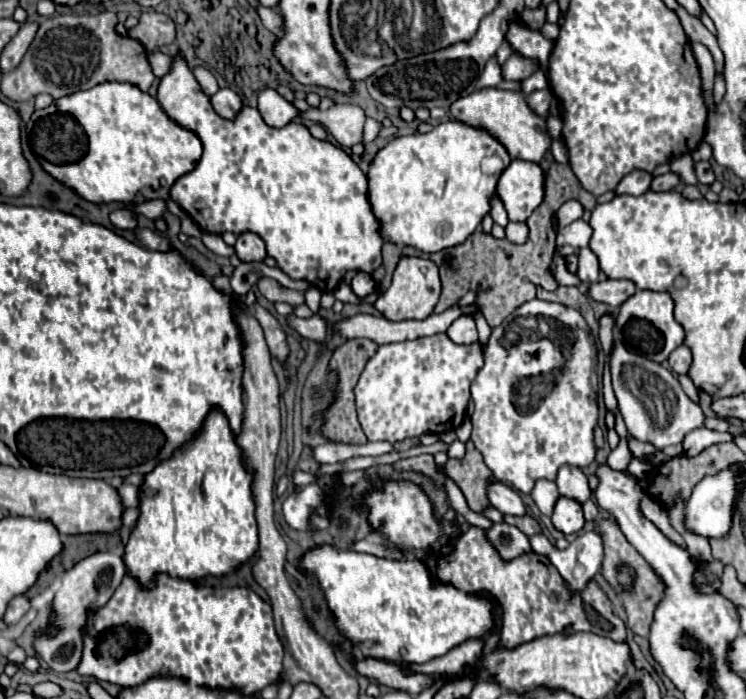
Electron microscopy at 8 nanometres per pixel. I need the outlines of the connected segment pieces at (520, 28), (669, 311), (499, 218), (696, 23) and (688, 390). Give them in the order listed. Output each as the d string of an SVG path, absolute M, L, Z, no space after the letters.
M515 20L509 26L507 38L509 38L513 50L517 50L519 54L525 54L529 58L539 60L541 66L547 68L547 60L549 60L549 54L553 50L553 42L547 40L547 38L543 38L541 32L529 30L525 24L521 24L519 20Z
M637 290L621 304L617 314L617 330L627 350L637 352L653 362L667 360L667 356L683 344L683 326L673 318L673 300L663 292Z
M491 194L491 196L489 196L489 204L491 204L491 216L493 216L493 220L495 220L497 224L501 224L501 226L507 226L509 218L507 218L507 212L505 212L505 208L503 208L503 202L501 202L495 194Z
M683 6L677 8L677 16L679 16L679 20L681 20L681 24L683 24L685 34L689 36L689 40L691 40L691 42L701 42L701 44L705 44L705 46L711 50L713 58L715 58L717 72L723 72L723 52L719 52L719 46L717 46L715 36L703 26L703 22L701 22L697 16L689 14Z
M679 375L678 381L683 388L683 391L693 400L696 404L699 404L699 390L695 388L693 382L687 375Z

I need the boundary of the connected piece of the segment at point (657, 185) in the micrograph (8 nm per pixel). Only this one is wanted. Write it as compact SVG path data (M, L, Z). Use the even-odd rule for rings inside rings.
M667 172L667 174L663 174L663 176L653 178L649 190L653 190L653 192L665 192L665 190L673 190L673 188L677 188L679 184L681 184L679 176L673 174L673 172Z

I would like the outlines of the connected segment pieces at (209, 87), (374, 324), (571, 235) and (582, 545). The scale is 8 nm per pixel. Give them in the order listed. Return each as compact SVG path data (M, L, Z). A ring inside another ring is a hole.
M195 66L195 68L193 68L193 74L195 74L197 82L201 84L201 88L203 88L203 92L205 92L207 96L213 96L213 94L219 90L215 76L213 76L207 68L203 68L203 66Z
M465 304L465 306L453 306L453 308L447 308L445 312L441 314L431 314L429 318L425 320L401 320L401 322L391 322L383 316L371 316L371 314L355 314L351 318L343 318L339 322L333 324L335 332L343 338L369 338L377 344L391 344L391 342L403 342L403 340L415 340L415 338L421 338L421 336L433 336L433 334L439 334L439 332L447 332L447 328L459 318L459 316L475 316L479 314L481 308L477 304Z
M575 220L573 224L561 228L557 232L557 246L575 246L575 248L585 248L591 238L591 228L583 220Z
M583 532L565 550L553 548L553 544L543 534L531 536L529 544L533 552L543 554L553 562L567 588L575 594L583 592L601 570L603 542L595 532Z

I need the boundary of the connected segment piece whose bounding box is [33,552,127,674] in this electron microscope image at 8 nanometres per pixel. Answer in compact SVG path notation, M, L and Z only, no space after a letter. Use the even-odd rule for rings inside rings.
M97 552L93 556L83 558L63 574L61 588L55 592L51 604L47 626L41 632L37 632L33 640L33 648L37 650L39 658L45 660L53 672L67 674L77 670L83 654L83 634L87 626L87 616L89 612L95 612L109 602L115 588L121 584L125 572L127 570L121 556L111 552Z

